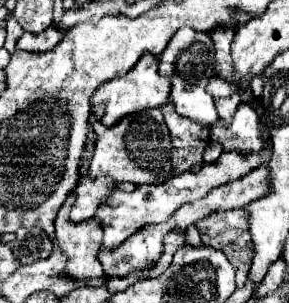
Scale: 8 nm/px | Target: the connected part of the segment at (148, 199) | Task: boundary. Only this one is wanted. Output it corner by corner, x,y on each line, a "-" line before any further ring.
263,129
263,137
267,139
267,151
263,151
263,155
249,155
247,159
243,159
243,155
235,155
235,153
223,153
215,163
203,163
199,171
185,171
177,177
173,177
167,183
161,183
159,187
155,185
139,185
133,193
123,193
123,191
115,191
107,203
103,203
95,217
101,223
103,229
103,241
101,241
101,251
113,251
117,249
127,237
131,237
135,231
139,231
145,225
155,225
155,223
165,223
171,215
171,211
177,211
183,203
191,203
203,195
207,195
213,187
219,187
223,183
229,183
231,179
239,179
243,175
247,175
247,171
253,171
257,165
269,163
271,159
271,147
269,147
269,135

